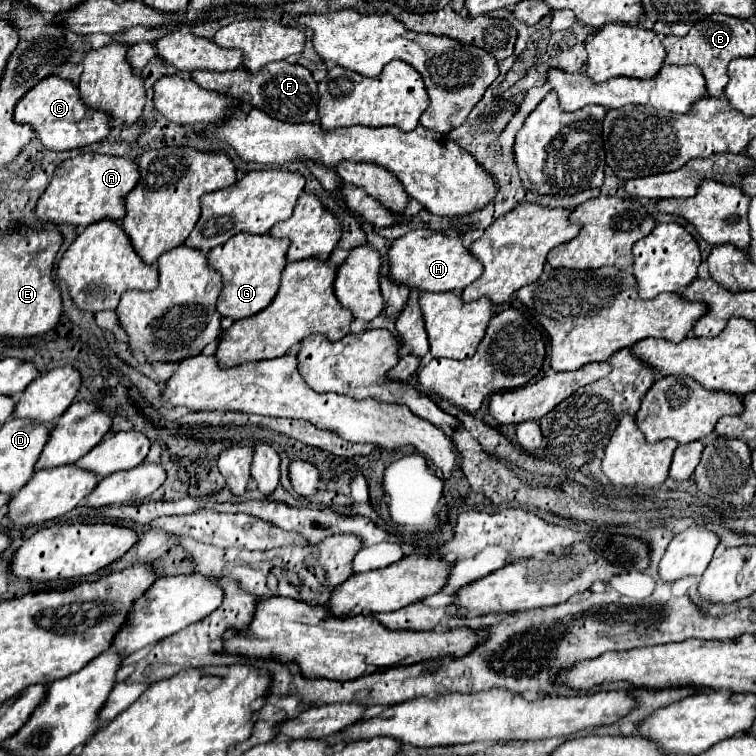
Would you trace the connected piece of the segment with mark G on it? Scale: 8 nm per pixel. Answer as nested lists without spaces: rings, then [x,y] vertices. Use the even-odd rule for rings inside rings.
[[[240,232],[232,236],[226,244],[212,248],[208,260],[212,268],[222,274],[224,282],[224,290],[218,298],[218,312],[222,316],[240,320],[264,310],[278,294],[280,276],[286,266],[288,246],[290,246],[288,238],[272,238],[270,234],[256,236],[250,232]]]

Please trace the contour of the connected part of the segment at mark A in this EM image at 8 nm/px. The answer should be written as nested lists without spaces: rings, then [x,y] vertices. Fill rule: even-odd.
[[[80,154],[64,160],[46,192],[36,204],[36,214],[56,224],[74,224],[84,228],[92,222],[110,218],[120,222],[126,214],[124,198],[138,182],[138,164],[130,156],[104,156],[104,154]]]

